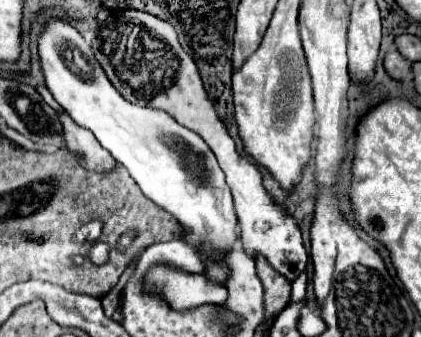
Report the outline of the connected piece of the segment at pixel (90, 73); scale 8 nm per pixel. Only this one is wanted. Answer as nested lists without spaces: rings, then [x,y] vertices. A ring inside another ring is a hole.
[[[65,18],[47,20],[43,32],[37,36],[37,52],[45,86],[61,108],[79,126],[95,134],[99,144],[129,170],[149,200],[175,216],[183,226],[185,242],[205,242],[205,276],[217,284],[225,284],[229,268],[223,264],[223,258],[225,250],[237,242],[239,222],[233,210],[231,190],[211,148],[195,132],[171,120],[167,112],[127,102],[107,80],[89,44]]]

